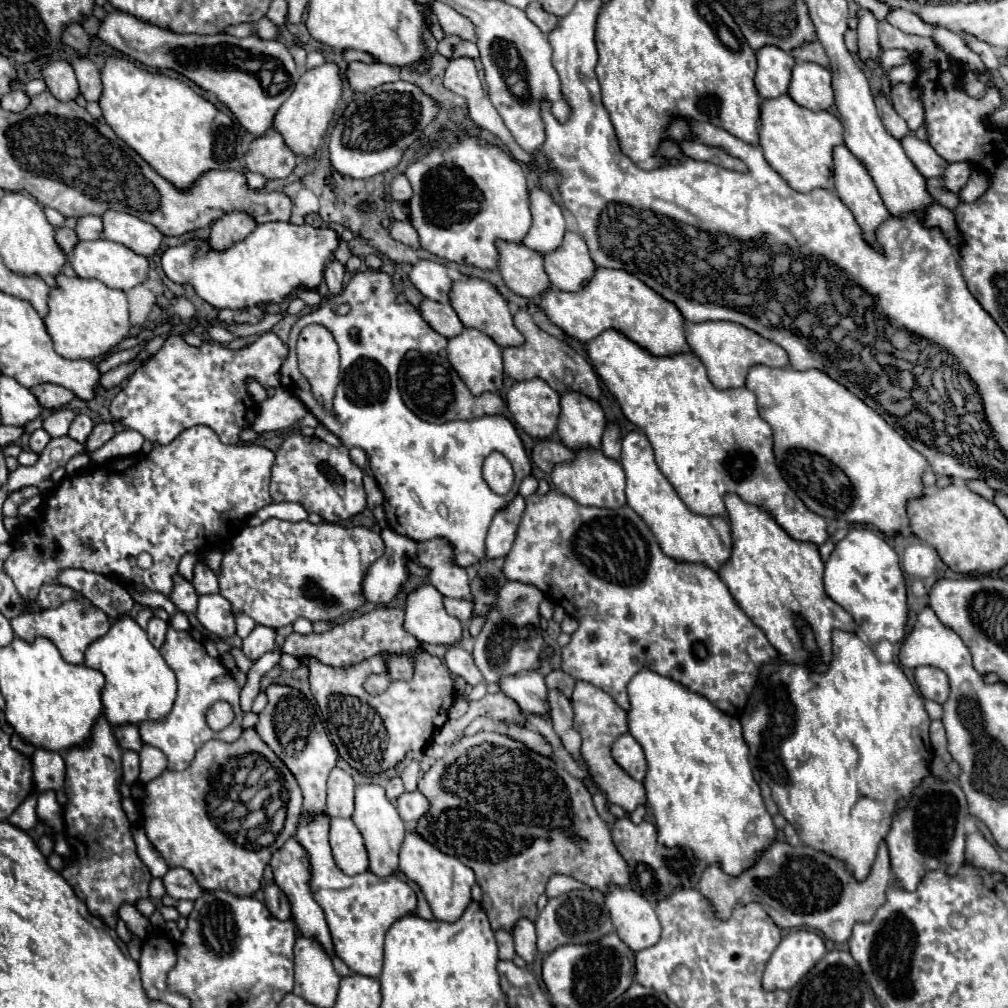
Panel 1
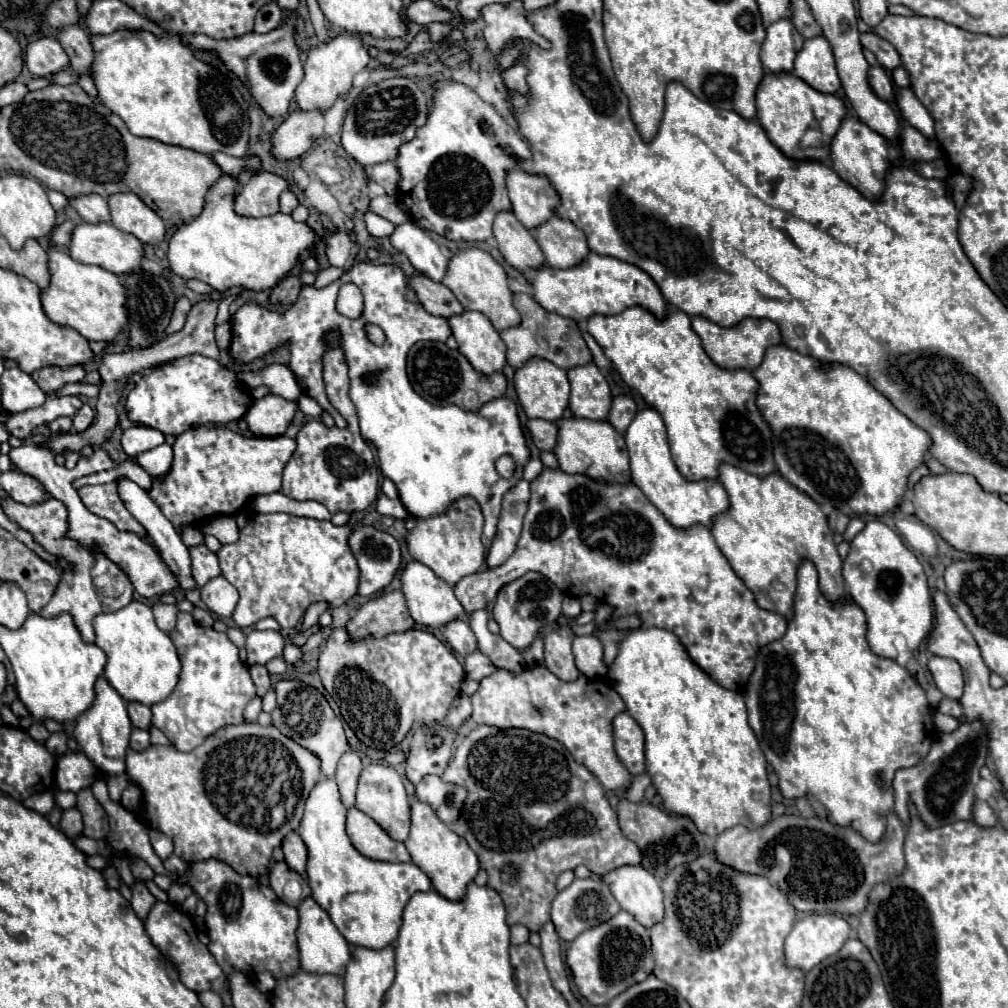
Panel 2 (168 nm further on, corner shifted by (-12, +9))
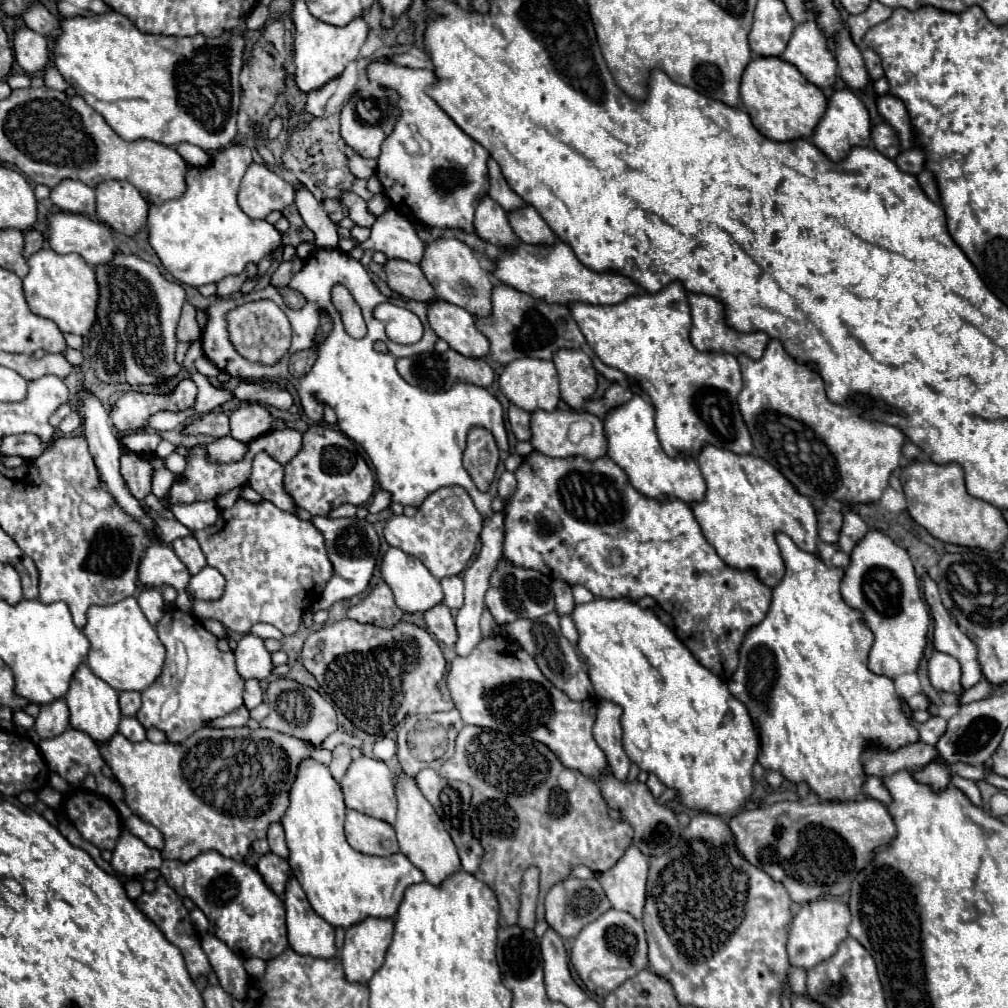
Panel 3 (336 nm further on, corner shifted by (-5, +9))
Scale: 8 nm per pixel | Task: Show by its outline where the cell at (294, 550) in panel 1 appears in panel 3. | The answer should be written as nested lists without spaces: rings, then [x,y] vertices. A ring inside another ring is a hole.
[[[237,499],[231,509],[223,509],[217,523],[195,531],[195,539],[209,567],[219,569],[225,577],[225,593],[217,601],[193,601],[195,615],[199,619],[221,621],[229,631],[239,635],[249,633],[255,623],[269,623],[277,627],[283,635],[293,635],[301,625],[301,613],[315,601],[315,591],[321,593],[325,583],[333,575],[333,565],[327,559],[323,535],[315,529],[311,521],[303,521],[293,513],[277,509],[271,501],[251,503],[247,499]]]

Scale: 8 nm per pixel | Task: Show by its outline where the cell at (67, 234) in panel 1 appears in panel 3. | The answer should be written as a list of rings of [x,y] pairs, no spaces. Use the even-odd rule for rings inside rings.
[[[35,229],[25,231],[25,247],[23,247],[23,255],[29,257],[29,255],[37,253],[37,251],[43,247],[43,241],[45,241],[45,237],[43,237],[39,231],[35,231]]]

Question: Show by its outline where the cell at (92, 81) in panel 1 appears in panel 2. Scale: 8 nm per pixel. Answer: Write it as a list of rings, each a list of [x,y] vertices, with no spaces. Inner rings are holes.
[[[70,25],[58,33],[58,41],[64,47],[64,51],[68,53],[72,69],[76,73],[90,77],[92,75],[92,57],[94,57],[90,35],[82,27]]]

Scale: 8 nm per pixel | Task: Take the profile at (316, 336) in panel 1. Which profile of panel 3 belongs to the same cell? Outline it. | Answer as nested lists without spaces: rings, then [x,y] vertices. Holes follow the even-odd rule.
[[[313,425],[303,433],[303,449],[285,465],[285,489],[311,515],[329,515],[329,511],[343,503],[357,507],[367,503],[375,491],[375,479],[345,433],[333,427]]]

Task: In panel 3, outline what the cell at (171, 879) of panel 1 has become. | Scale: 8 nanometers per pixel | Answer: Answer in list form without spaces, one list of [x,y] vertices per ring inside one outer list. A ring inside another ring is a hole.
[[[127,829],[121,833],[117,847],[113,849],[111,867],[123,877],[137,877],[149,869],[159,869],[163,863],[157,849],[147,847],[141,839],[131,835]]]

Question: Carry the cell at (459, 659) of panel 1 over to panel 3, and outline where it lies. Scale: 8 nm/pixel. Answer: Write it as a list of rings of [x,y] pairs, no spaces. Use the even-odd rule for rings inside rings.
[[[433,605],[433,609],[427,609],[423,613],[423,619],[427,623],[429,633],[433,633],[441,643],[453,647],[457,641],[457,629],[455,621],[451,617],[451,611],[447,605]]]

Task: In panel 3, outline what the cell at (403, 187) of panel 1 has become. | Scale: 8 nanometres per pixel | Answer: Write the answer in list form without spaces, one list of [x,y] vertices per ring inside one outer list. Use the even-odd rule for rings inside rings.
[[[353,153],[349,159],[347,159],[347,167],[349,171],[359,177],[359,179],[369,179],[371,175],[375,175],[375,169],[377,169],[377,161],[375,159],[365,159],[361,157],[359,153]]]

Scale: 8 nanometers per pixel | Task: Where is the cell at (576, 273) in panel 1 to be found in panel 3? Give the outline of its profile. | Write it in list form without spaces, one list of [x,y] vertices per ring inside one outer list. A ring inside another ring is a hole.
[[[523,205],[519,209],[513,209],[507,213],[509,223],[523,243],[553,243],[555,235],[549,229],[549,225],[543,221],[543,217],[533,209],[533,205]]]

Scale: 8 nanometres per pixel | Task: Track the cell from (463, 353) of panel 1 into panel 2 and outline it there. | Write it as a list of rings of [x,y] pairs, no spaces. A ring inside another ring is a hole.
[[[466,311],[448,319],[460,353],[468,357],[478,373],[502,373],[506,365],[506,345],[494,325],[478,311]]]

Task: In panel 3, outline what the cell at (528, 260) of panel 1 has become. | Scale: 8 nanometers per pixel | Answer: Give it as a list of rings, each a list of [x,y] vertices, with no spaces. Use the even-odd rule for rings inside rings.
[[[483,197],[475,209],[475,219],[473,219],[475,233],[493,245],[499,247],[511,247],[515,243],[515,233],[509,225],[507,211],[497,205],[491,197]]]

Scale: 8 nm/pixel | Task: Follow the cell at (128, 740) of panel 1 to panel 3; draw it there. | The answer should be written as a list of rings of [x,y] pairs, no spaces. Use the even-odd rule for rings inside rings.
[[[121,691],[119,693],[119,707],[125,717],[133,717],[141,709],[141,693],[137,691]]]

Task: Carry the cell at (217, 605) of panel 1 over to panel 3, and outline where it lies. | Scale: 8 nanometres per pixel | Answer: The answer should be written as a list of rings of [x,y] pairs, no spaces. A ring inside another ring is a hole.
[[[203,567],[197,575],[191,577],[191,583],[189,583],[189,595],[193,599],[215,601],[223,595],[223,589],[225,589],[225,579],[213,567]]]

